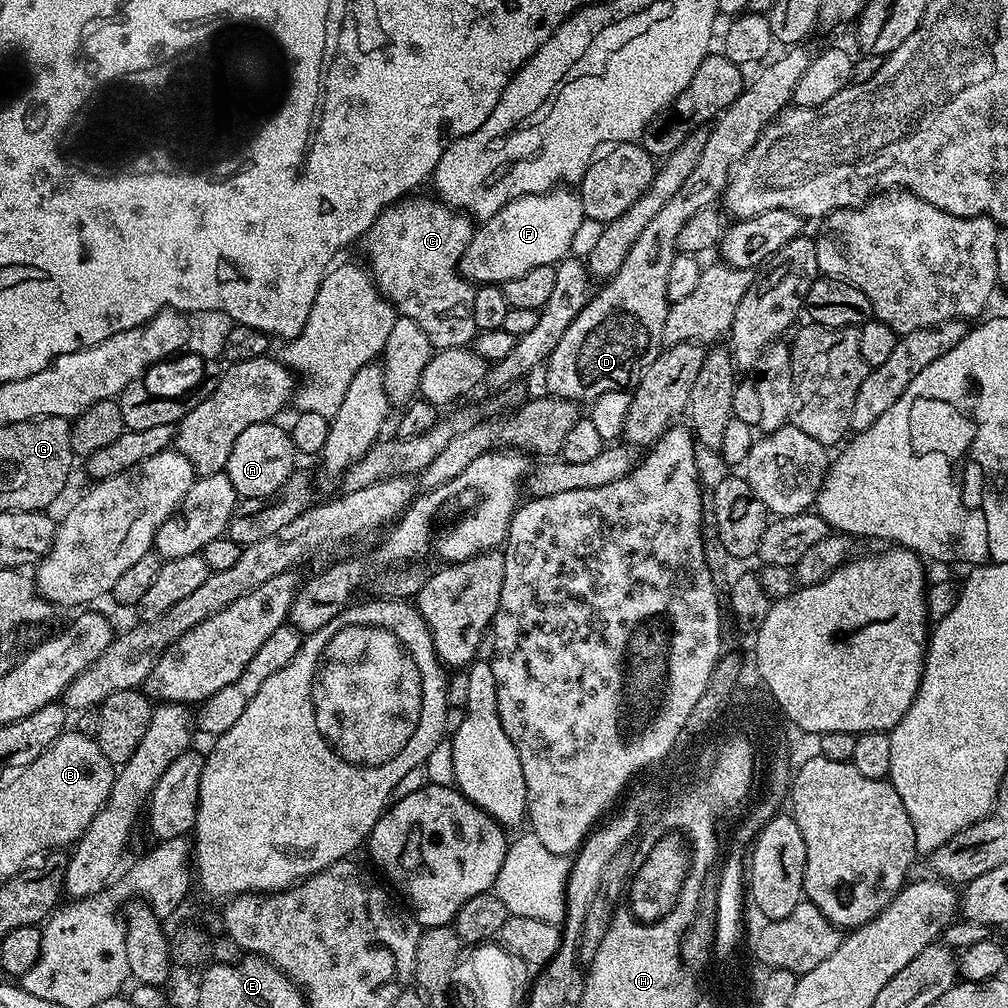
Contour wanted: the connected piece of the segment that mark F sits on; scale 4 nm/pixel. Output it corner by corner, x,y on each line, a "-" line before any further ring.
568,186
514,198
473,231
470,246
460,256
458,271
473,285
502,286
510,278
534,270
534,266
555,266
571,253
575,231
584,218
579,191

